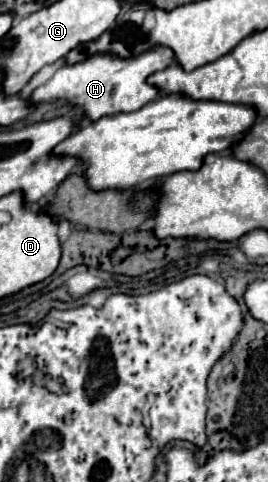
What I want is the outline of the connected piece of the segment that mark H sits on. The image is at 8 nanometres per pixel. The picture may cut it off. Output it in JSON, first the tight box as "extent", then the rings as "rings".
{"extent":[28,47,174,121],"rings":[[[156,47],[132,59],[116,59],[114,55],[94,55],[84,63],[58,69],[48,83],[32,91],[28,103],[38,107],[44,103],[56,103],[64,99],[72,107],[78,107],[82,115],[90,121],[96,121],[104,115],[118,115],[120,111],[136,111],[136,107],[144,107],[144,103],[150,103],[158,97],[156,87],[148,85],[146,77],[168,67],[172,61],[174,55],[168,47]]]}

